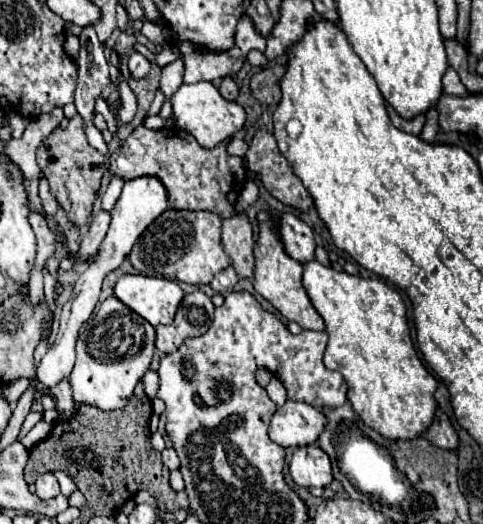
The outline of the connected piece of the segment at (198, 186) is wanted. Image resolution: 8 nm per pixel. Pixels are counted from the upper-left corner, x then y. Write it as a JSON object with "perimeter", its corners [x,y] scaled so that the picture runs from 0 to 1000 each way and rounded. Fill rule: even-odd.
{"perimeter":[[[288,239],[259,265],[259,273],[238,292],[230,292],[222,326],[238,330],[238,338],[255,338],[255,345],[280,338],[325,338],[346,361],[346,380],[354,399],[362,403],[424,399],[453,410],[458,418],[487,410],[482,384],[491,380],[491,357],[507,349],[503,303],[482,300],[482,323],[478,323],[478,296],[470,292],[470,269],[453,273],[441,284],[424,284],[404,269],[404,261],[379,254],[366,242],[313,250]],[[474,368],[478,384],[470,376]]]}

